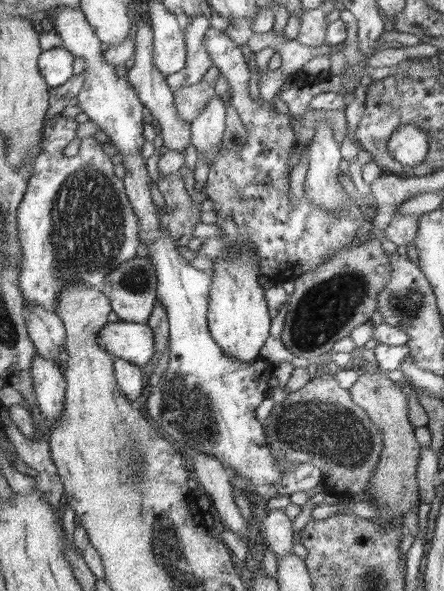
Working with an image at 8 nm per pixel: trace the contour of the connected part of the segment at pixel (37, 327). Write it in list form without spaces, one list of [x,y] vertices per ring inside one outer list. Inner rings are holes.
[[[25,302],[26,310],[26,326],[29,337],[36,347],[36,353],[49,361],[57,361],[59,353],[66,348],[65,345],[65,323],[64,320],[56,314],[56,312],[47,311],[42,305],[36,303]]]

